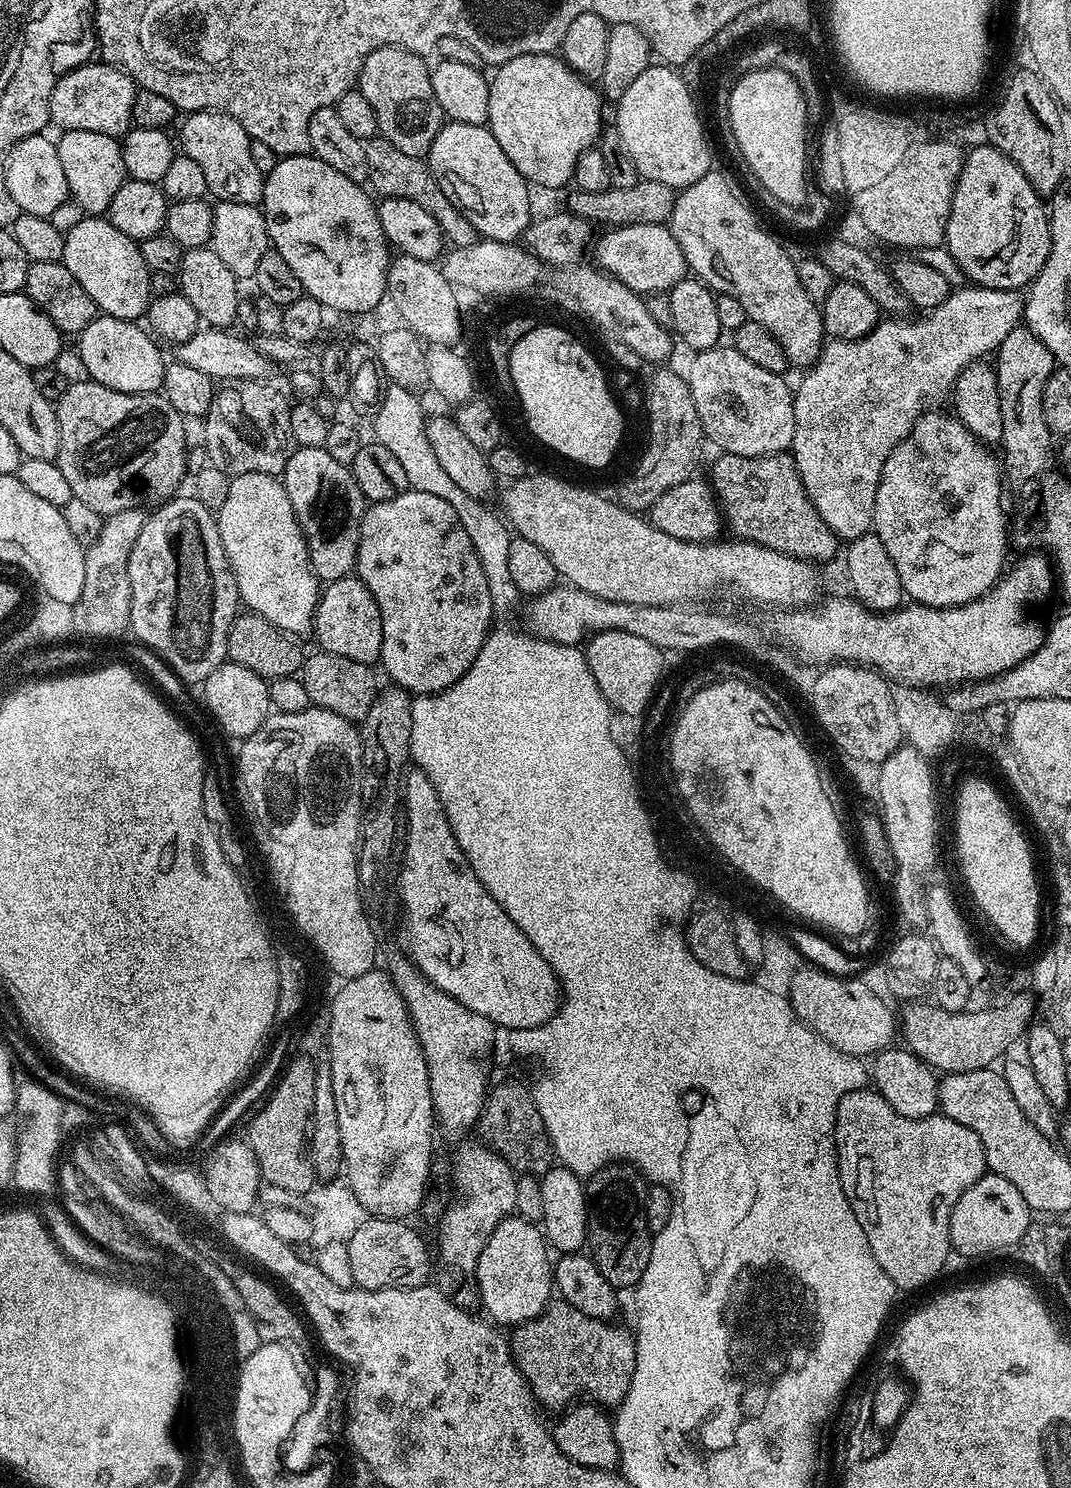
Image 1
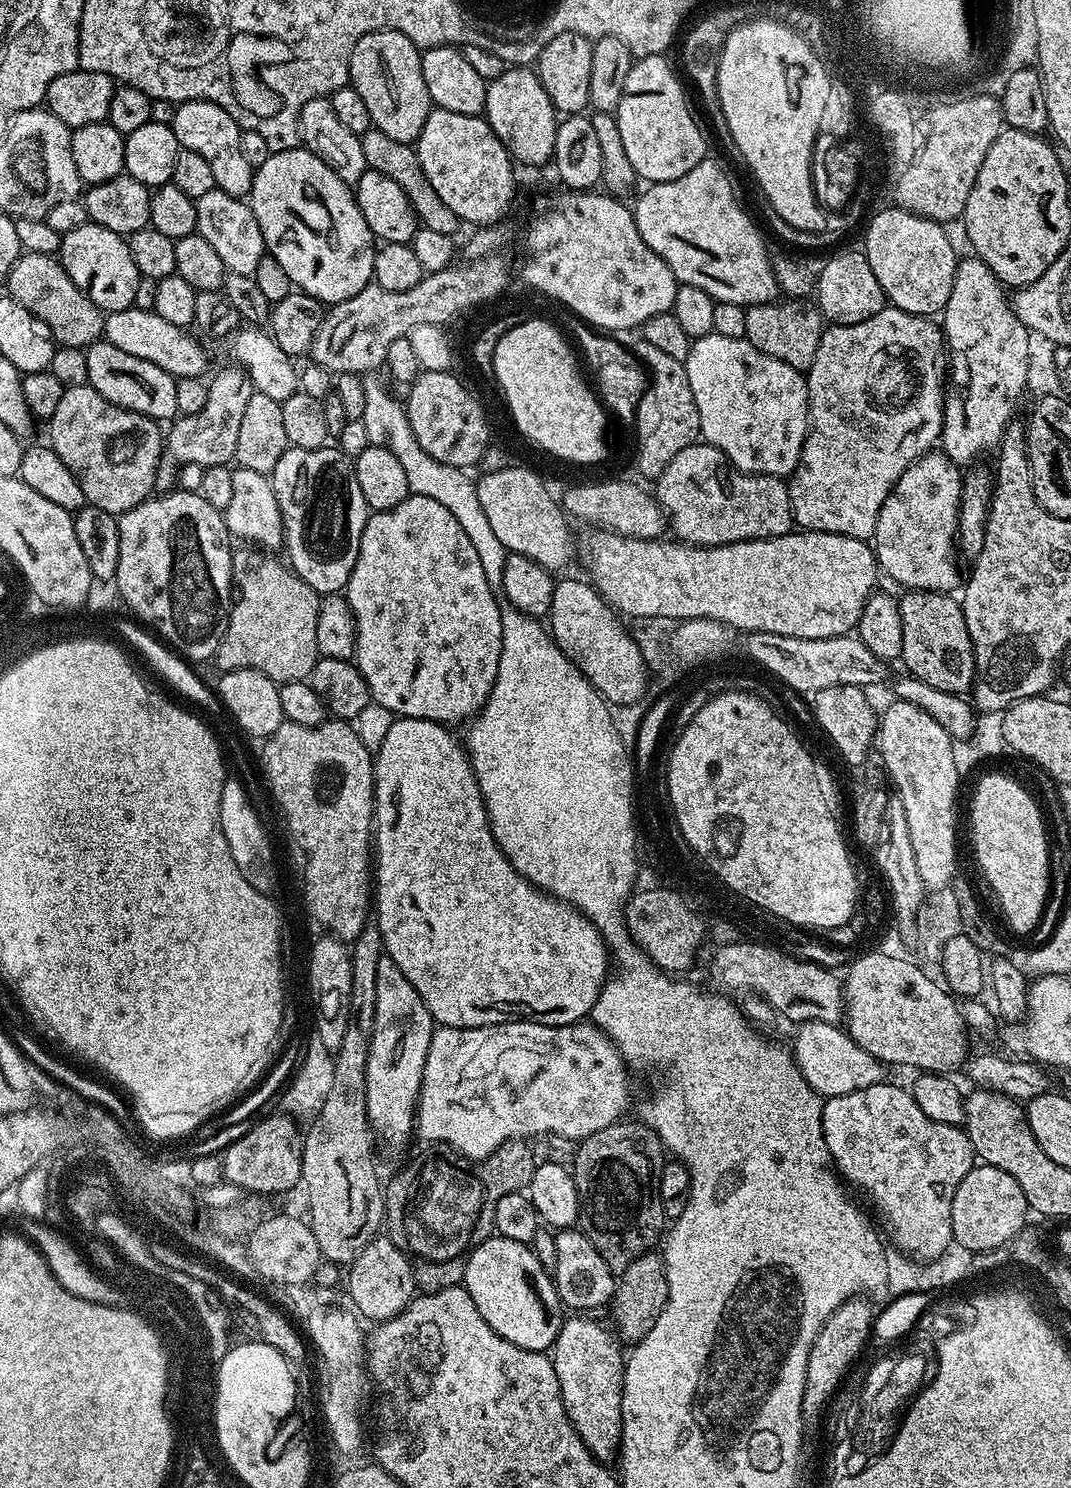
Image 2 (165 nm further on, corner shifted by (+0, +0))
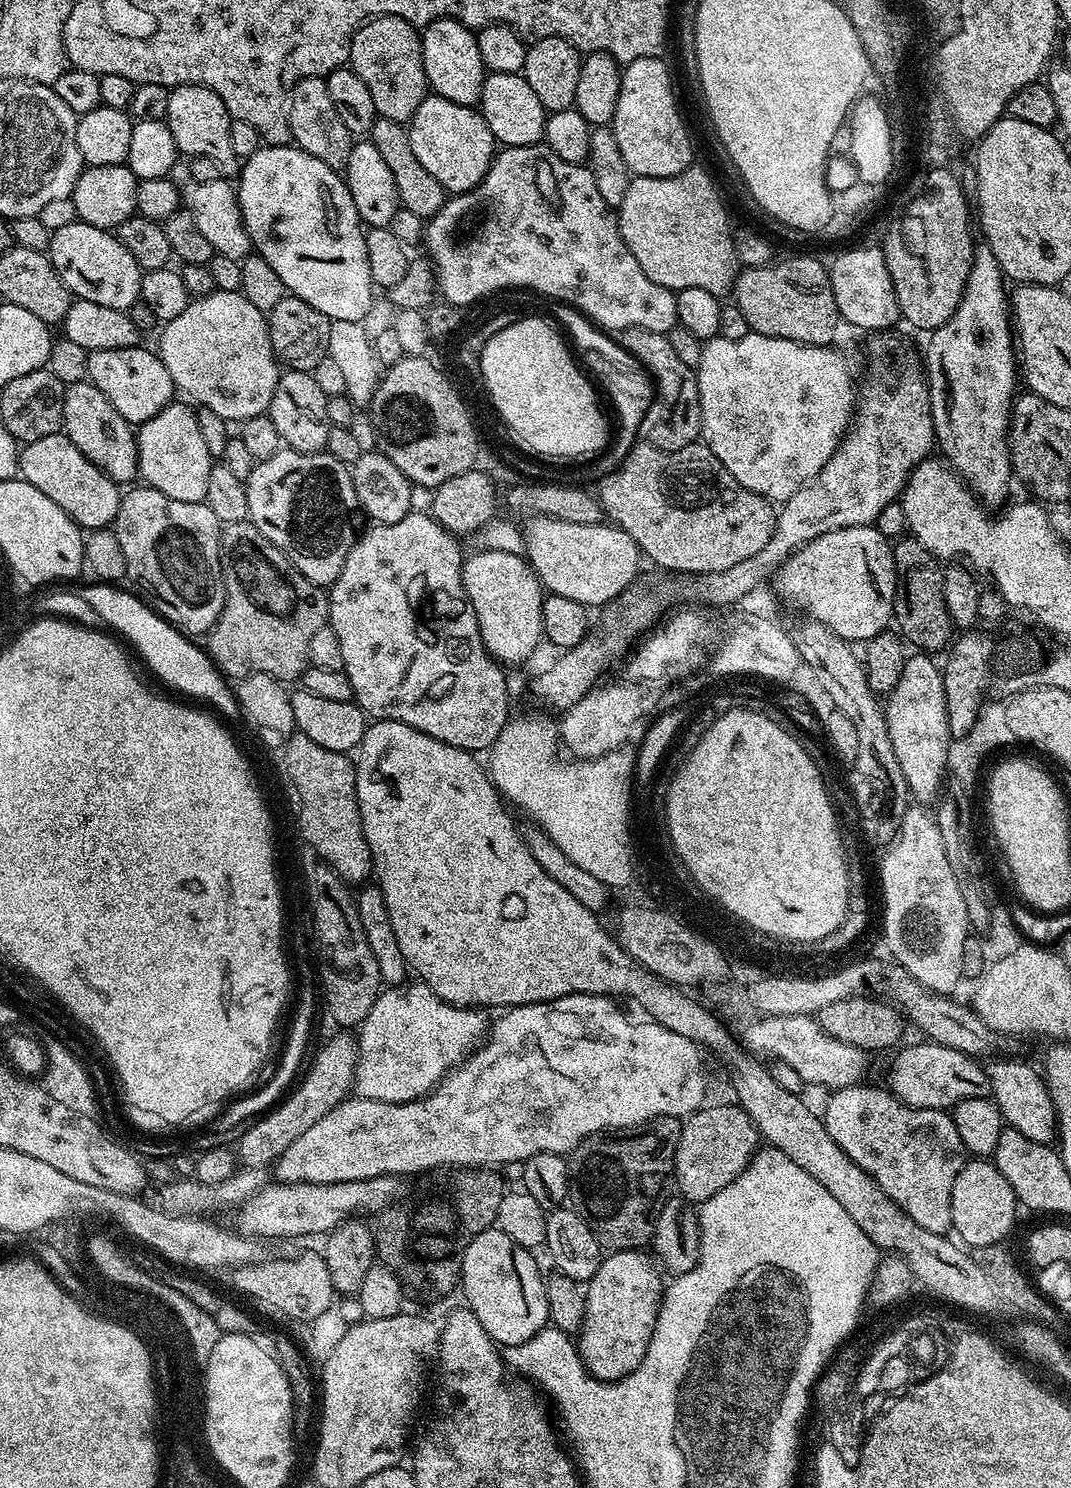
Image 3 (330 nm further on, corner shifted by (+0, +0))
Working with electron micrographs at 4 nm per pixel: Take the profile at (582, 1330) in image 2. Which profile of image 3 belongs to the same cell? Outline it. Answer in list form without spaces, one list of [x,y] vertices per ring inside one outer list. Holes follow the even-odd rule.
[[[609,1251],[586,1282],[586,1314],[578,1333],[578,1351],[580,1361],[594,1379],[621,1380],[638,1370],[642,1358],[646,1358],[666,1287],[660,1276],[657,1261],[647,1251]]]

